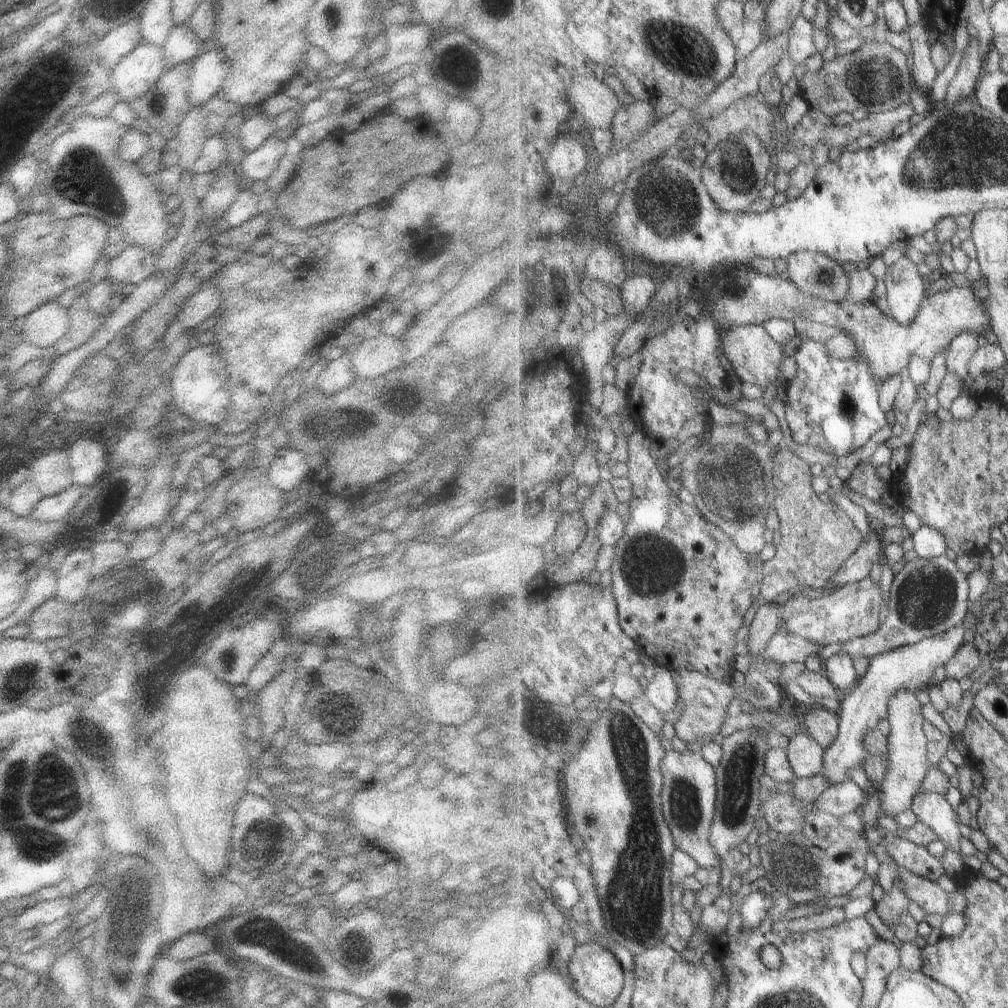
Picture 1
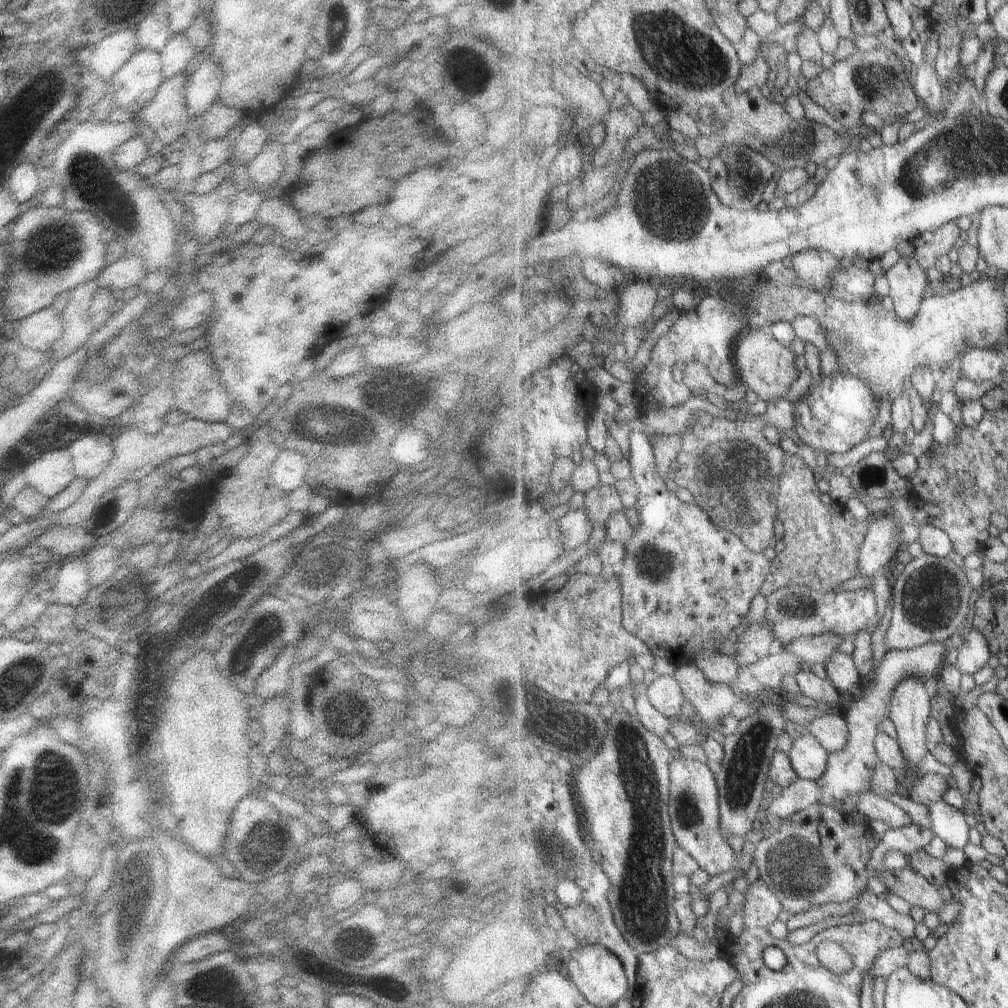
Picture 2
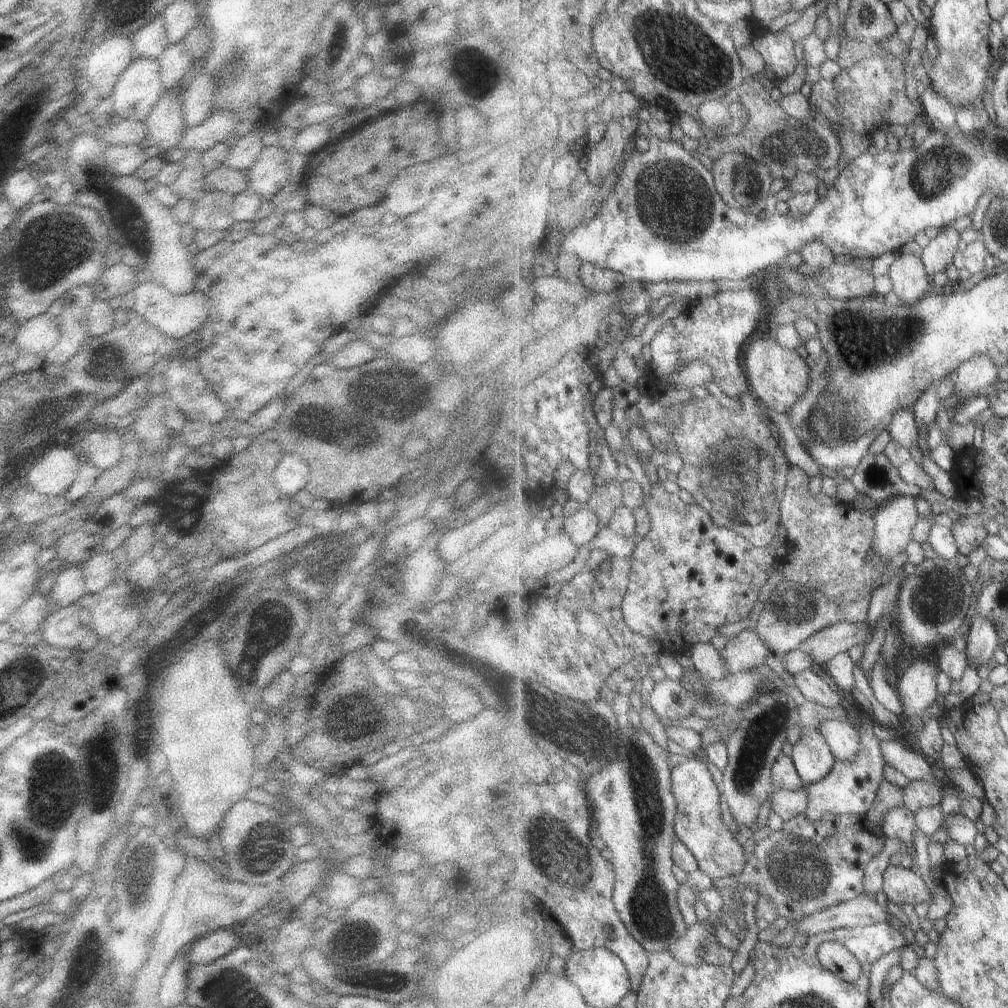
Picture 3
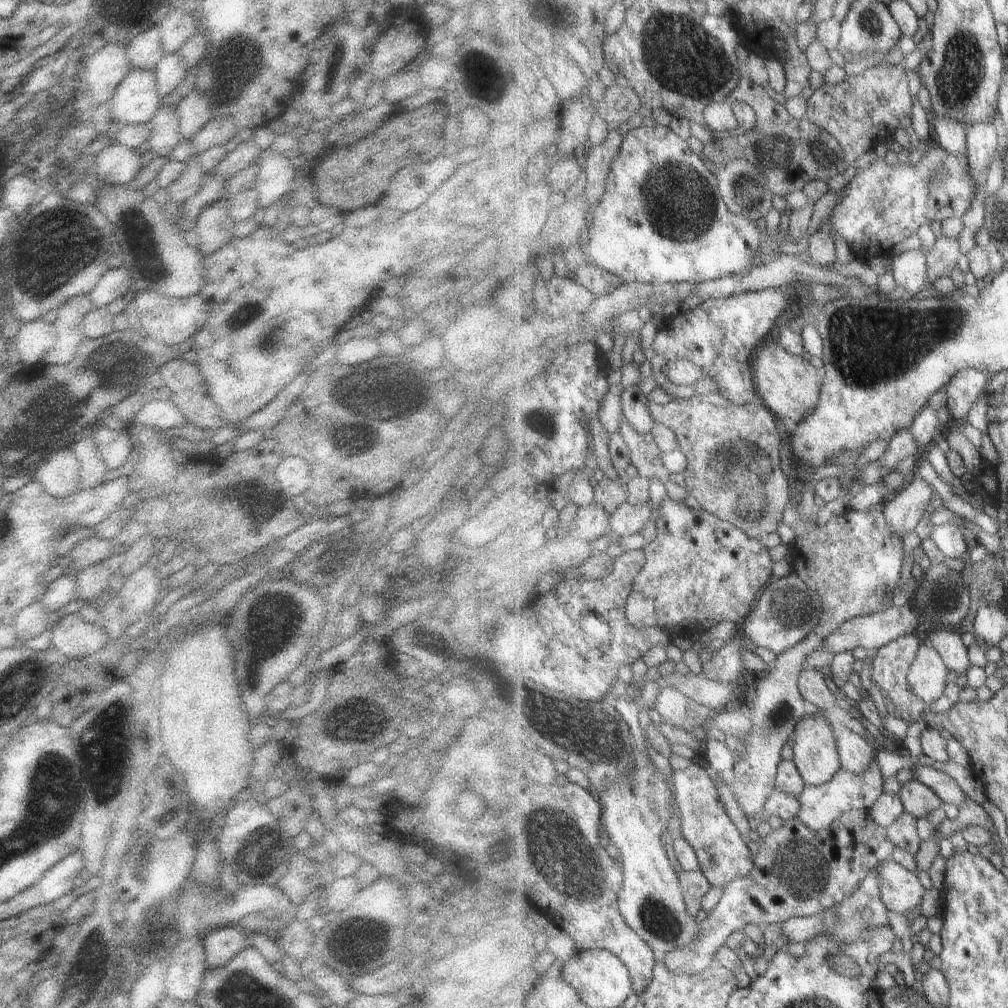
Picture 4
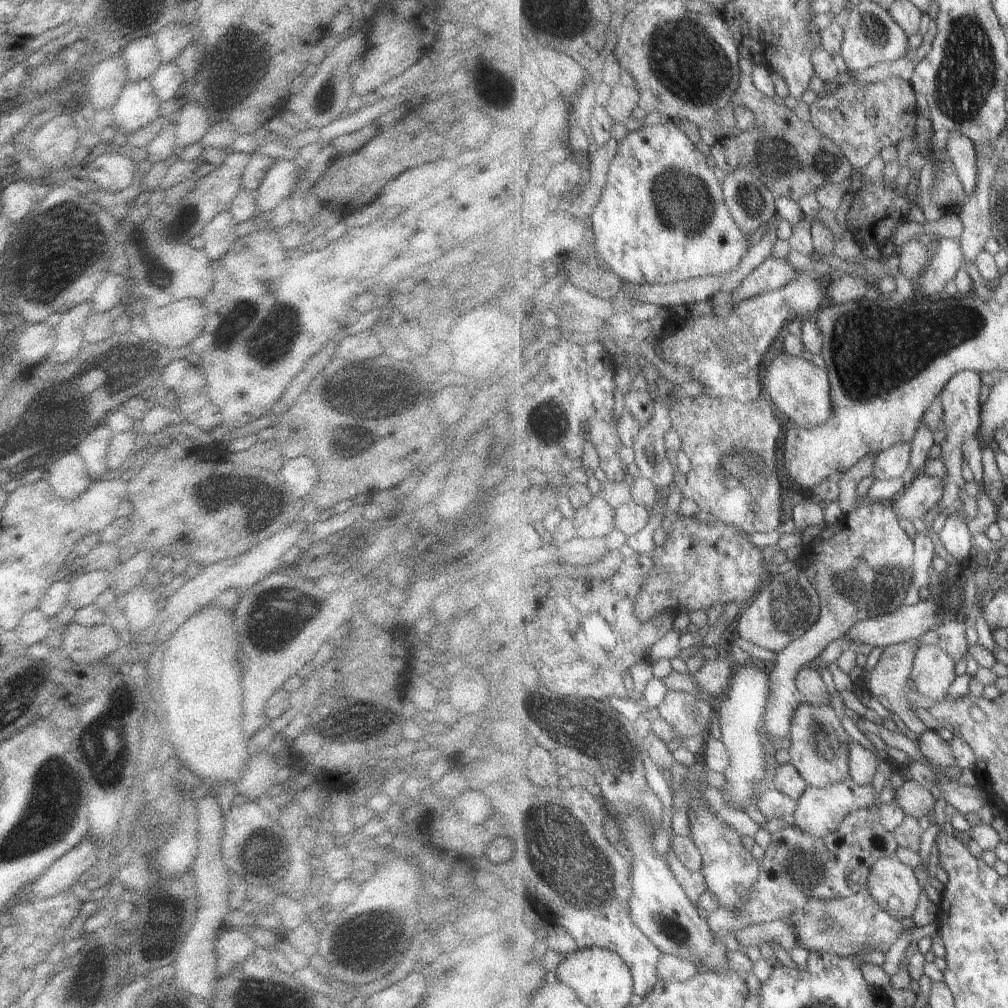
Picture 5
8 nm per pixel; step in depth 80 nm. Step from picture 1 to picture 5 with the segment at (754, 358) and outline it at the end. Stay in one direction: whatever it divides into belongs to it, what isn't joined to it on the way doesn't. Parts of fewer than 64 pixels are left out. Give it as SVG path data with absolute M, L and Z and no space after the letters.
M778 348L767 362L763 376L763 394L773 400L775 408L783 412L785 418L795 421L799 427L815 428L833 418L835 406L831 400L831 382L826 368L819 368L812 361L791 356L782 348Z

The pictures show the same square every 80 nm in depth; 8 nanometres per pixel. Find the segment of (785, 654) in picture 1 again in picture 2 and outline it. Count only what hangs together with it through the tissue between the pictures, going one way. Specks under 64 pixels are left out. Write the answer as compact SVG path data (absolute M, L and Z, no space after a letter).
M833 633L819 636L806 636L790 642L783 651L793 653L794 656L798 656L803 662L806 662L809 665L815 663L823 665L838 651L837 648L839 648L839 644L845 639L850 640L851 638L845 638Z

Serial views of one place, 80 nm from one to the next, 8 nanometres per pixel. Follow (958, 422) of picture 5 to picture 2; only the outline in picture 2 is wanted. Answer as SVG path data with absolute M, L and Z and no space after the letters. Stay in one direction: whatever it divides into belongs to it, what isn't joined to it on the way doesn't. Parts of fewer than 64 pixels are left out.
M971 348L962 358L960 376L973 382L996 379L1001 374L1005 360L1000 351Z

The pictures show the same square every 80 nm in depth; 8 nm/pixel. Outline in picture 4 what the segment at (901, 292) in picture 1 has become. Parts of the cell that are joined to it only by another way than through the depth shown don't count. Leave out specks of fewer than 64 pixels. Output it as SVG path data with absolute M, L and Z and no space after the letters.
M923 248L905 251L892 262L891 274L895 277L898 286L907 290L902 298L910 299L930 285L927 263L928 254L923 251Z

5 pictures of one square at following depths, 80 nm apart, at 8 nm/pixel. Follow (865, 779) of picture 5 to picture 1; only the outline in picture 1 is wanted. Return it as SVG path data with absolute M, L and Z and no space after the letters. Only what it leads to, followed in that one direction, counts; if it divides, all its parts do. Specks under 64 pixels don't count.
M818 705L813 708L805 707L803 716L804 727L808 734L815 737L821 745L822 751L828 749L835 741L840 727L840 717L834 716L833 711L827 712Z

